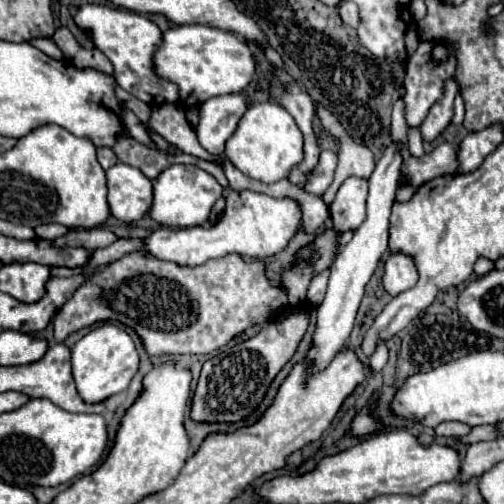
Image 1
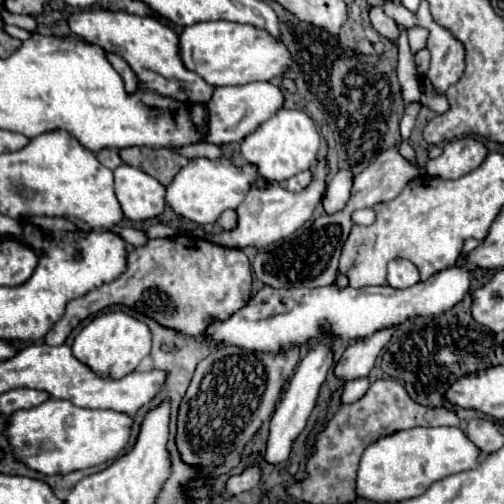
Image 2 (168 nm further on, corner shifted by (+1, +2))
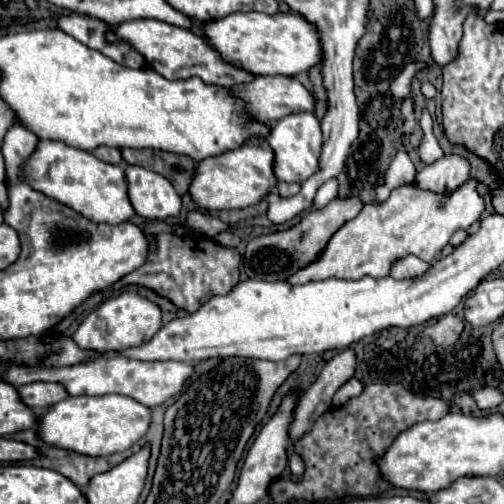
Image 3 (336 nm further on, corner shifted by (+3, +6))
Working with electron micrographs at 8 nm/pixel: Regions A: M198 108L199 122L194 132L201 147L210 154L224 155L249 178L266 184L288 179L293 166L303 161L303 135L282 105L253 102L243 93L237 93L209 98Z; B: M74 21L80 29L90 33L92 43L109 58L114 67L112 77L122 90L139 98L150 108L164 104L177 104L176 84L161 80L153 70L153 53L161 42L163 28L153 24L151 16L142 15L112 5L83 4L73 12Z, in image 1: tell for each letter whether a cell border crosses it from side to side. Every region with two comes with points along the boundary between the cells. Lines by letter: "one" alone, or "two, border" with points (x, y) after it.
A: two, border (250, 101), (240, 115), (232, 134), (225, 141), (224, 154)
B: one

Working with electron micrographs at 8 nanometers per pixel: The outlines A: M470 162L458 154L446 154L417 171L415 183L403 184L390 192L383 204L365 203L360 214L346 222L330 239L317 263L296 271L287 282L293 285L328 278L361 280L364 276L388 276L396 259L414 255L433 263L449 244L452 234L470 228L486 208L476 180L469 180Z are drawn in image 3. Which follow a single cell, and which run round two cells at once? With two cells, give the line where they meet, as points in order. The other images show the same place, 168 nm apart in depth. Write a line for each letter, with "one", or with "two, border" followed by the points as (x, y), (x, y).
A: two, border (468, 179), (457, 188), (448, 192), (425, 189), (419, 187), (415, 182)

